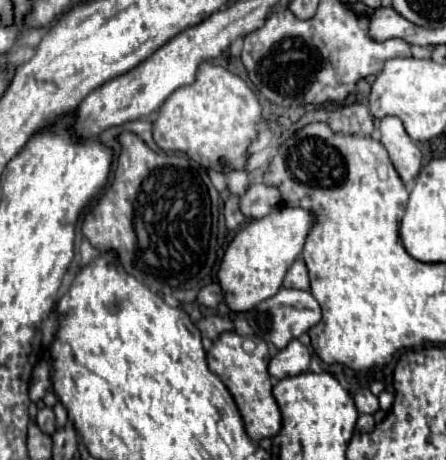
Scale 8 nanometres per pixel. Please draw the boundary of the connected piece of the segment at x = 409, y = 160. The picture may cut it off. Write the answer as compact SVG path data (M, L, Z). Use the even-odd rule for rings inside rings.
M387 116L381 120L381 144L389 152L389 158L399 174L399 178L409 184L421 168L421 150L413 144L413 140L407 136L401 120L395 116Z

